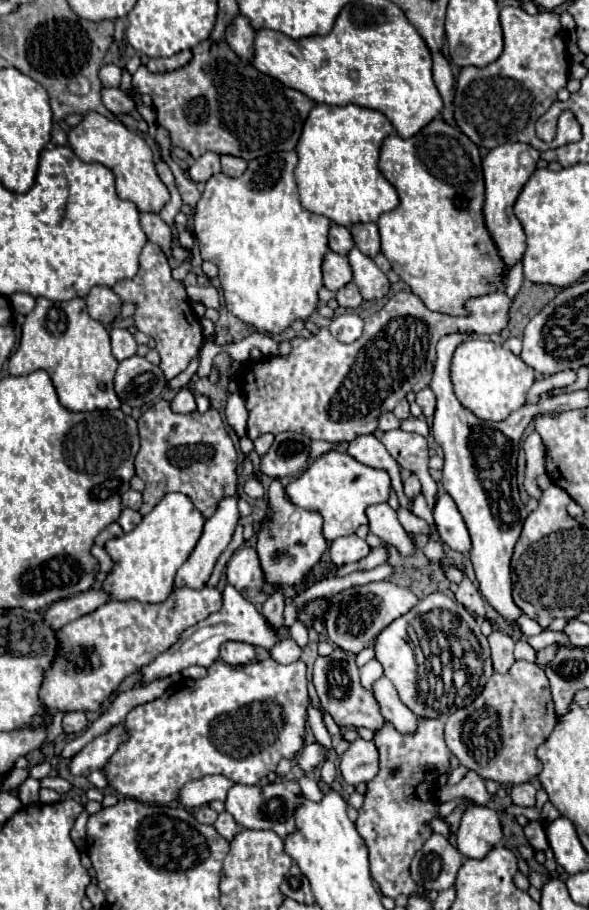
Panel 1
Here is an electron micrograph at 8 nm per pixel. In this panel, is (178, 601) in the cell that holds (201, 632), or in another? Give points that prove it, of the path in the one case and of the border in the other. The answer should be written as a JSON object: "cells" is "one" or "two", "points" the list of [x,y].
{"cells":"two","points":[[166,651],[178,641],[180,635],[188,627],[192,627],[192,625],[203,621],[212,613],[220,611],[223,603],[223,595],[221,593]]}

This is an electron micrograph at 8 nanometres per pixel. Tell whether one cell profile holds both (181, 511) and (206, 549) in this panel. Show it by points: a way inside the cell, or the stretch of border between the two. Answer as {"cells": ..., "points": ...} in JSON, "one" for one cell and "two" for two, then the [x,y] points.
{"cells":"two","points":[[173,590],[176,573],[196,548],[207,520]]}

